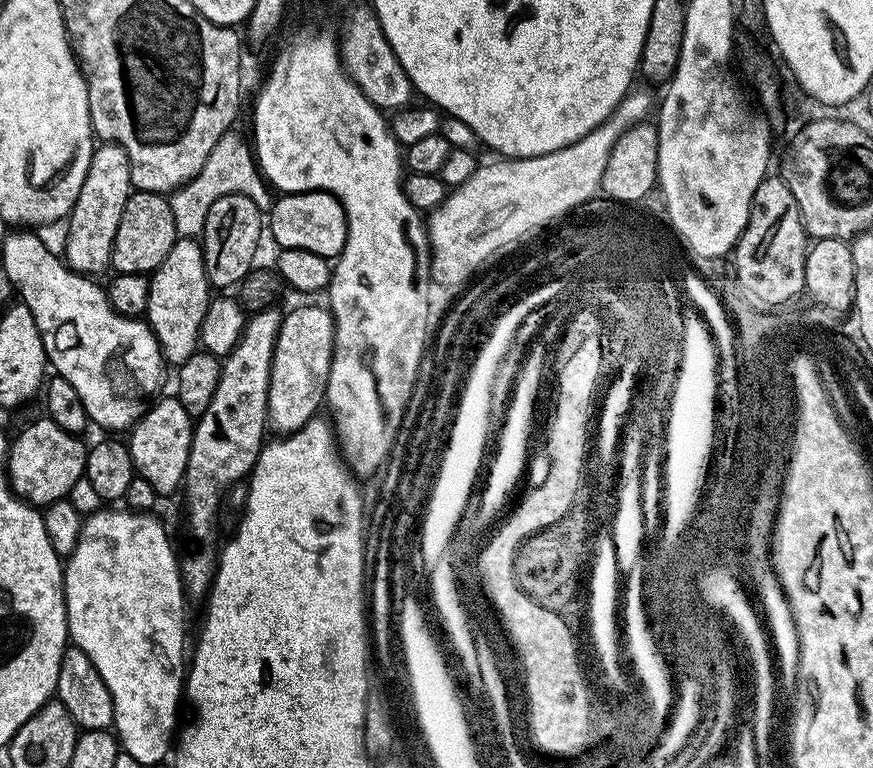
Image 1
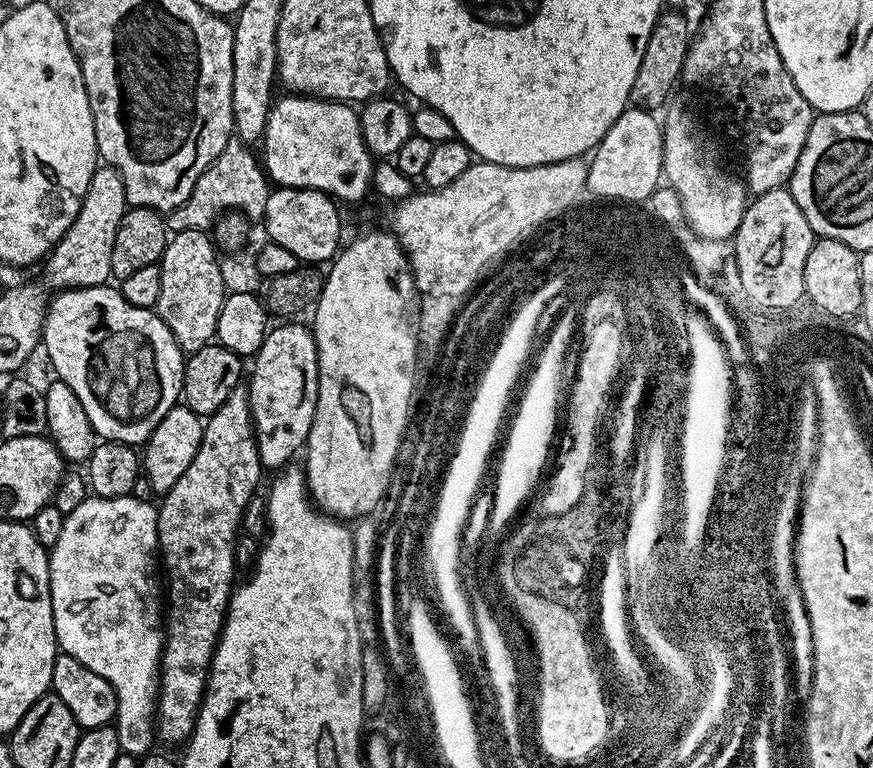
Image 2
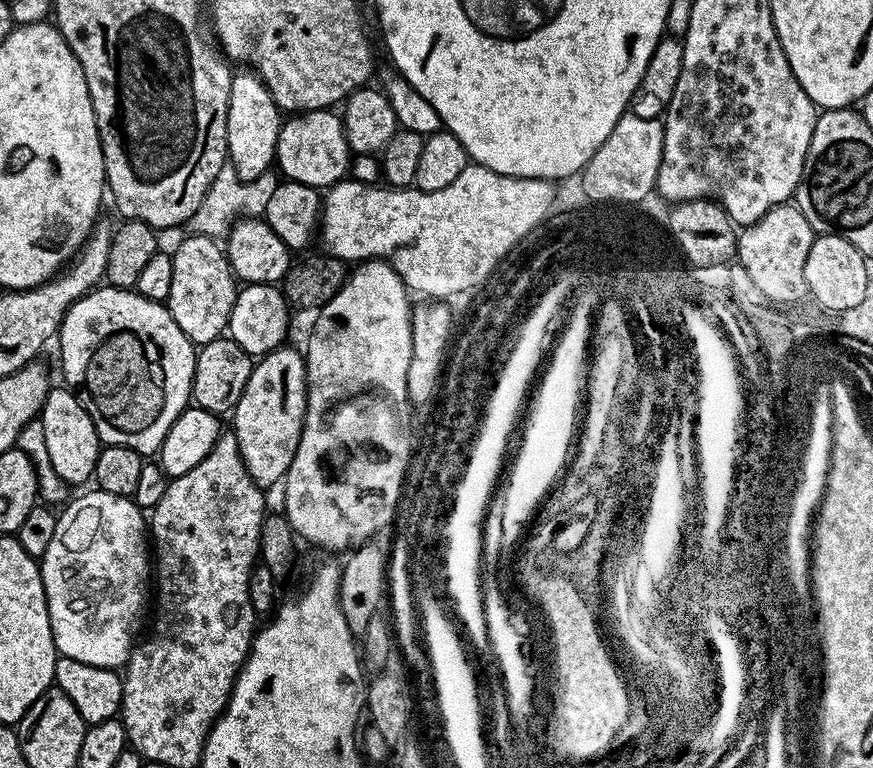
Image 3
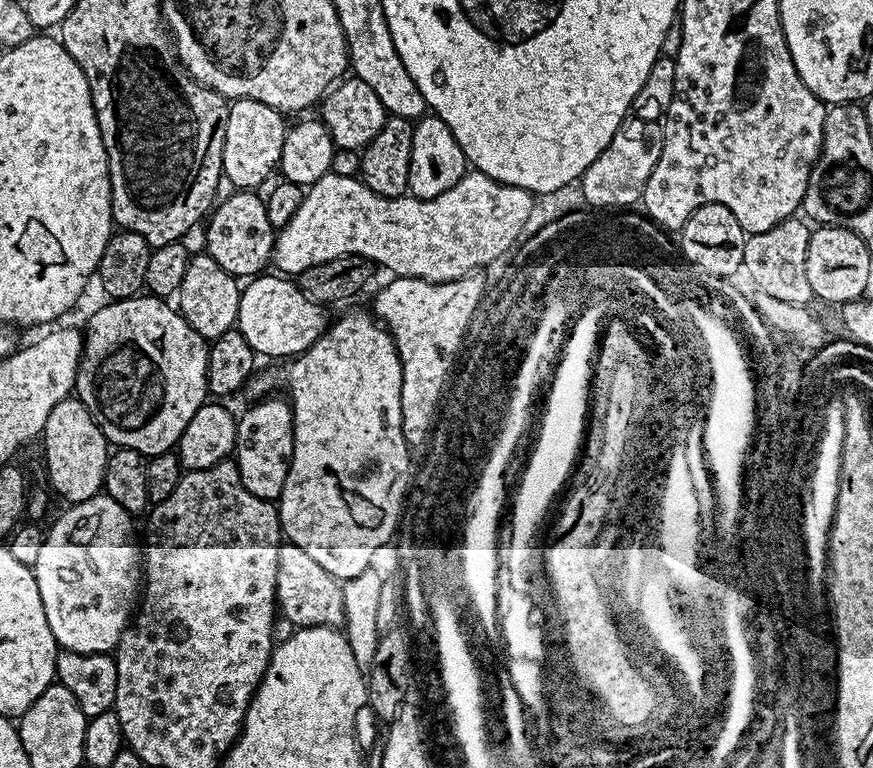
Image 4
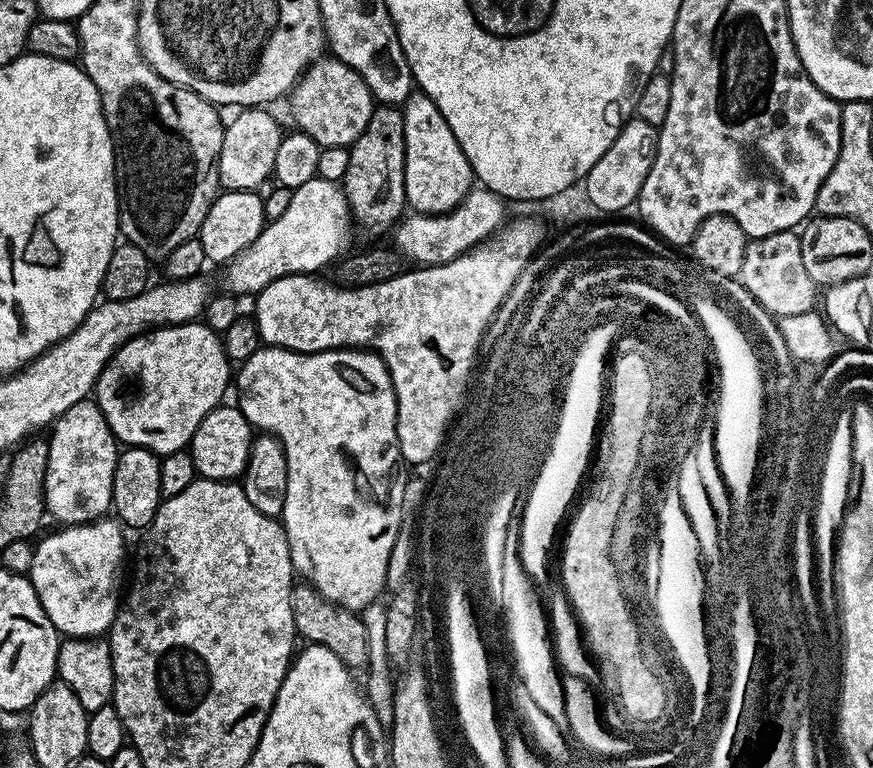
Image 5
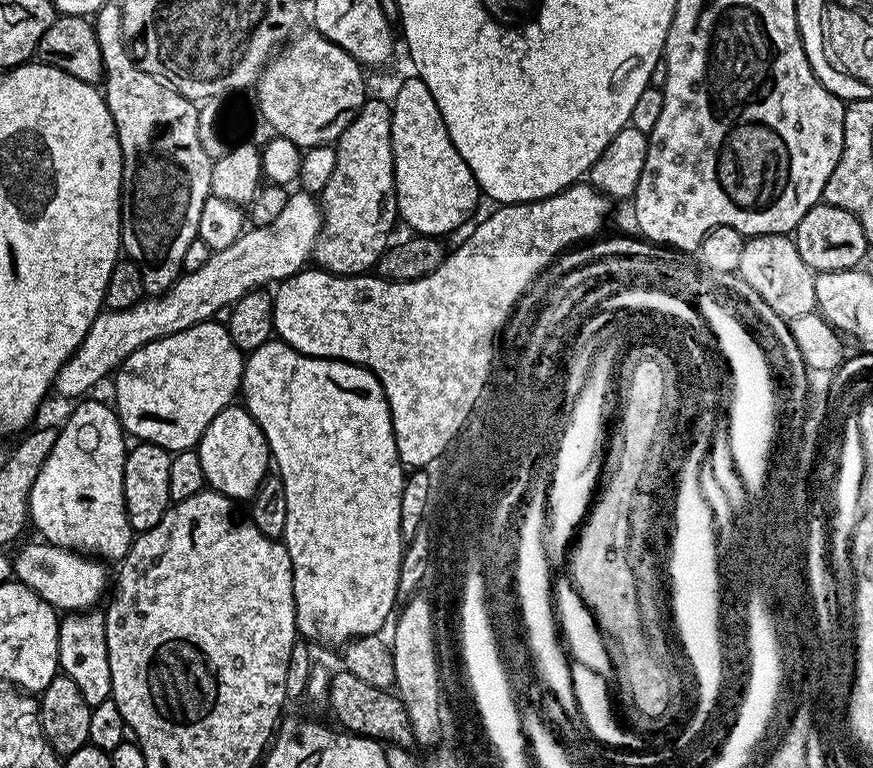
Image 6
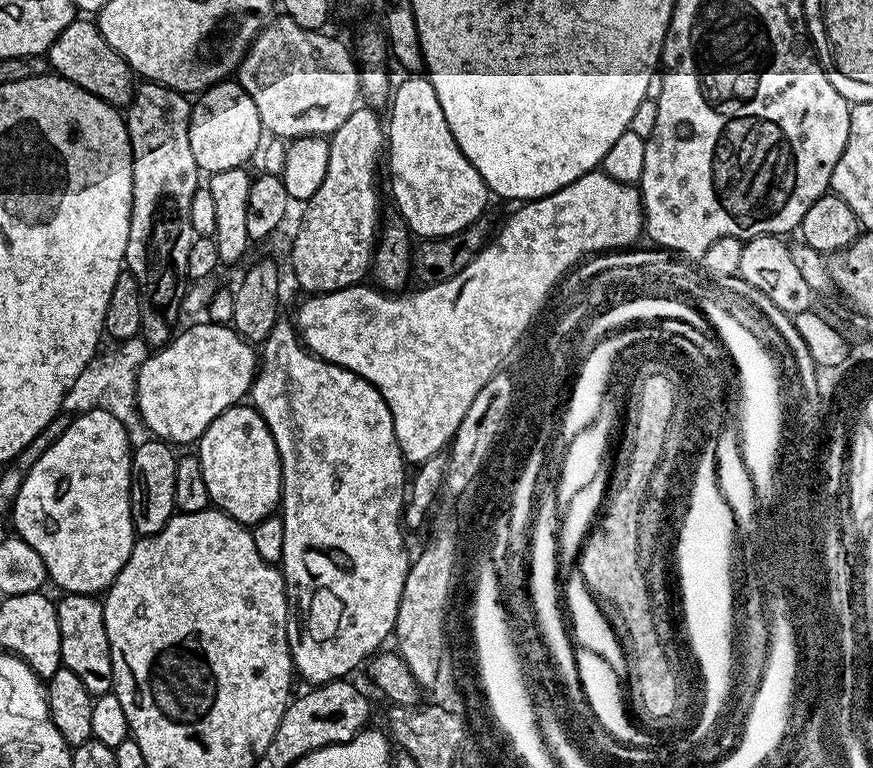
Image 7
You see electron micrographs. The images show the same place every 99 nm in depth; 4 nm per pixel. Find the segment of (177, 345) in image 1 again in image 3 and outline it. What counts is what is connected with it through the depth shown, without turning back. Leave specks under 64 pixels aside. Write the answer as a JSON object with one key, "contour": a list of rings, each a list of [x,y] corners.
{"contour":[[[185,235],[185,240],[171,253],[174,275],[170,282],[170,294],[166,306],[182,329],[182,334],[199,346],[214,342],[225,335],[230,322],[230,310],[234,310],[238,281],[228,261],[228,253],[215,239],[208,236]]]}

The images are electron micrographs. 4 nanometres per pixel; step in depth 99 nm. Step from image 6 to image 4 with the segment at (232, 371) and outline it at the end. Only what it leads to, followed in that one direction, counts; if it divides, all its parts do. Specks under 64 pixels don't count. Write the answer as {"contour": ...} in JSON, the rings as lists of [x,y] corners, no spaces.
{"contour":[[[151,294],[104,302],[88,320],[84,356],[76,375],[75,395],[90,410],[109,445],[138,450],[145,458],[173,451],[190,418],[209,399],[208,349],[200,336],[167,299]]]}

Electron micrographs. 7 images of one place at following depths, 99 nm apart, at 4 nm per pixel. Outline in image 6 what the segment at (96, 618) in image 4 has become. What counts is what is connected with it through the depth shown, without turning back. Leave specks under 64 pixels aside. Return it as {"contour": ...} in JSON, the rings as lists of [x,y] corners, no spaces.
{"contour":[[[47,542],[35,543],[28,544],[20,553],[15,553],[15,579],[25,584],[30,590],[34,590],[57,610],[70,613],[95,609],[99,605],[96,603],[99,602],[100,595],[104,592],[104,583],[107,580],[109,583],[110,580],[110,576],[104,573],[105,565],[100,562],[89,562],[79,555],[63,548],[55,548],[53,544]]]}

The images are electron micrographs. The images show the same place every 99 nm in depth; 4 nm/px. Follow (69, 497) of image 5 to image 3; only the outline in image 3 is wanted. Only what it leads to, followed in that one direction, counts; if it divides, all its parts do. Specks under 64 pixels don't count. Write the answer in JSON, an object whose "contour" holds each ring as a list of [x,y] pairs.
{"contour":[[[53,387],[40,407],[38,419],[46,434],[46,449],[49,451],[50,462],[60,478],[64,479],[69,486],[84,484],[93,479],[96,474],[98,454],[102,447],[102,441],[90,414],[82,406],[76,393],[67,387]]]}

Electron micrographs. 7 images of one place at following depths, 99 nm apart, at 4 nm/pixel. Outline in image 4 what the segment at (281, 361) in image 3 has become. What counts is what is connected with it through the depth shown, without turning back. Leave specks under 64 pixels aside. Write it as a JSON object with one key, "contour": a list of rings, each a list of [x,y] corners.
{"contour":[[[256,402],[253,408],[248,408],[244,413],[239,413],[236,421],[236,451],[234,459],[236,461],[236,469],[242,478],[242,486],[246,486],[246,490],[250,490],[250,494],[254,494],[254,498],[259,500],[279,501],[282,494],[282,486],[286,486],[286,474],[290,474],[290,462],[292,461],[292,451],[294,450],[294,430],[292,429],[292,410],[287,403],[284,404],[264,404],[268,402]]]}

